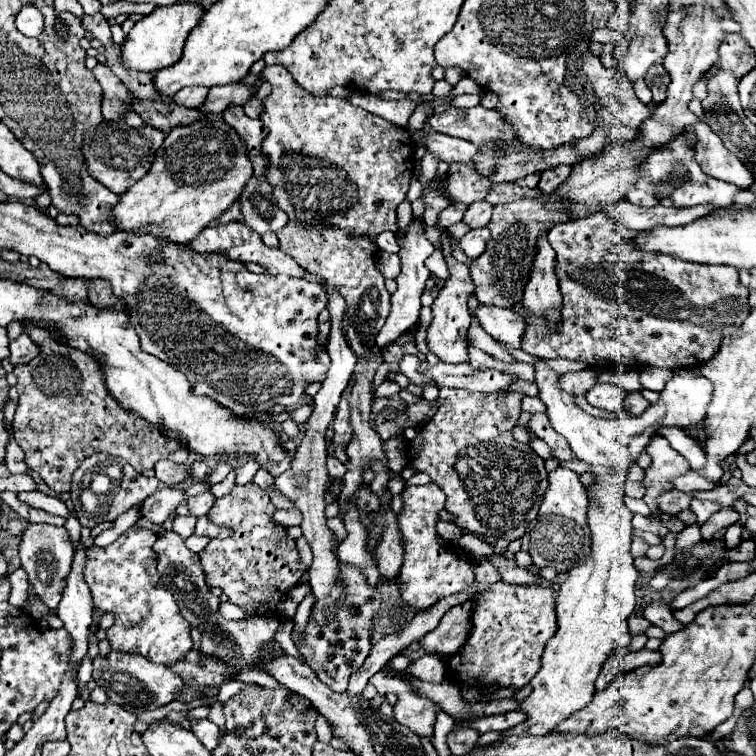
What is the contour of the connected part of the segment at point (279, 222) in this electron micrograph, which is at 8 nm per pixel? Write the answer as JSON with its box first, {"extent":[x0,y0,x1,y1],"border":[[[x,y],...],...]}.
{"extent":[240,177,288,235],"border":[[[254,177],[248,181],[240,195],[240,203],[244,223],[260,235],[278,233],[288,223],[288,215],[278,209],[270,185],[264,177],[260,181]]]}

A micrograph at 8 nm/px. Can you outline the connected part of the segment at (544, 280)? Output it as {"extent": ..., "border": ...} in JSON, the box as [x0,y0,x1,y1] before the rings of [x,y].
{"extent":[522,231,562,325],"border":[[[542,231],[536,245],[536,259],[532,261],[532,275],[524,287],[522,305],[534,315],[544,315],[548,325],[560,323],[558,309],[562,303],[558,279],[554,275],[554,257],[556,255],[548,243],[548,233]]]}

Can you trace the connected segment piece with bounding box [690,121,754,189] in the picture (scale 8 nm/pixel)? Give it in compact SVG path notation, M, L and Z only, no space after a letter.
M698 121L692 127L696 141L692 141L690 147L700 169L714 179L722 179L748 189L754 183L754 175L746 171L742 161L724 147L722 139L710 129L710 125L706 121Z

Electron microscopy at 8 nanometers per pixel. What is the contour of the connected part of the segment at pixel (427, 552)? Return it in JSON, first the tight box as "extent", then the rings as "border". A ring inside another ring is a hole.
{"extent":[398,483,476,611],"border":[[[436,483],[428,485],[406,485],[402,491],[402,511],[398,513],[398,527],[404,543],[404,563],[398,573],[398,589],[402,601],[414,611],[426,611],[440,599],[464,591],[476,583],[474,575],[474,557],[464,553],[460,547],[442,545],[436,523],[440,521],[440,511],[444,509],[444,491]]]}

